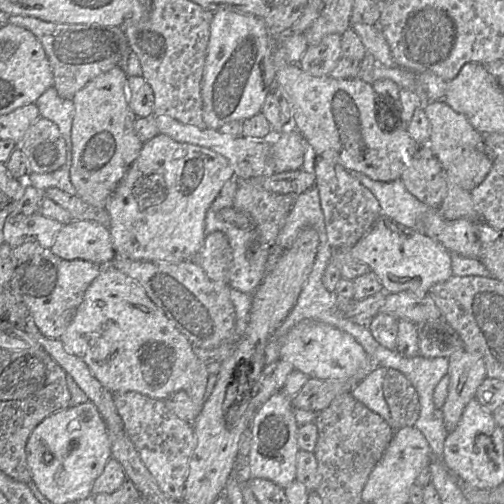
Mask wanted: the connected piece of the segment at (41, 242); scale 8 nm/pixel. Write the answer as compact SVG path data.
M11 209L5 219L3 237L12 248L25 242L33 242L41 247L51 248L62 226L63 224L59 221L40 213L25 215Z

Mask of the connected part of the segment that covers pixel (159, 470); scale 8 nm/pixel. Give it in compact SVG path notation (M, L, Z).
M137 392L114 394L114 403L124 423L125 433L161 491L173 501L184 502L190 458L196 446L192 423L172 413L164 400L157 400Z

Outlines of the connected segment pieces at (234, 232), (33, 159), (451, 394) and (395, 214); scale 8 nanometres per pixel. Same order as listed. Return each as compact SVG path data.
M233 176L223 185L206 213L204 230L205 235L215 231L220 231L226 235L233 253L228 285L232 289L252 295L261 283L264 275L268 272L268 253L270 248L263 248L259 243L256 243L256 231L252 224L248 228L240 228L235 224L224 222L218 217L218 212L221 209L233 206L235 192L239 184L240 179Z
M46 118L35 120L17 147L27 158L29 172L53 172L66 162L65 139L58 126Z
M465 349L453 353L448 357L448 361L448 394L441 411L445 428L447 432L451 432L456 428L466 405L475 397L477 388L487 376L483 359Z
M361 173L354 175L376 197L382 216L420 231L420 220L430 207L414 197L400 179L384 182Z

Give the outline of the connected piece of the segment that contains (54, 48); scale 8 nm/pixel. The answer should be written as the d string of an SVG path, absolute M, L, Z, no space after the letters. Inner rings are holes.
M10 15L8 23L30 30L43 45L52 73L53 86L60 97L72 100L77 91L98 75L121 64L124 53L129 49L124 29L117 26L57 23L41 20L27 15Z

